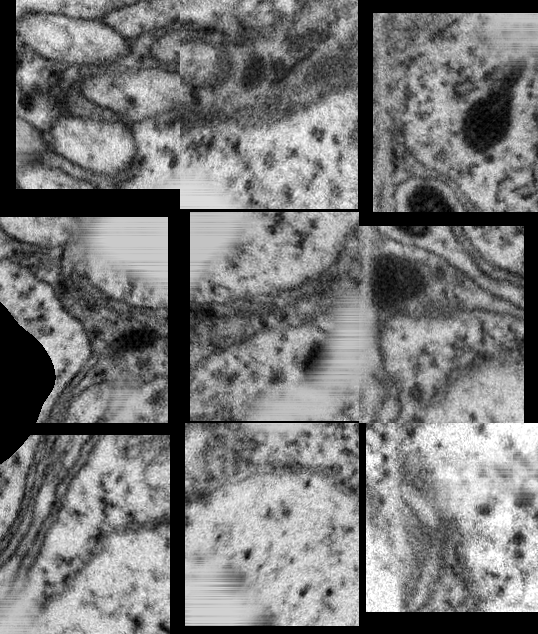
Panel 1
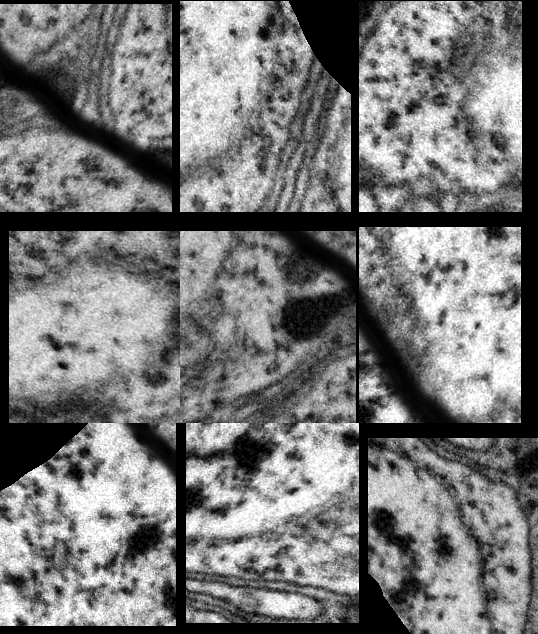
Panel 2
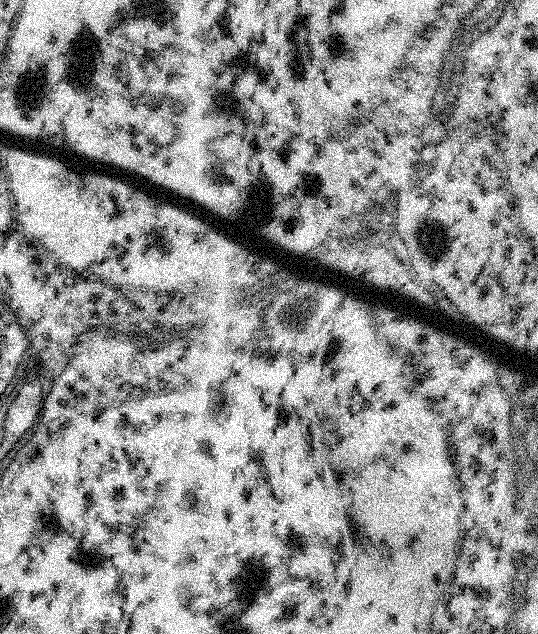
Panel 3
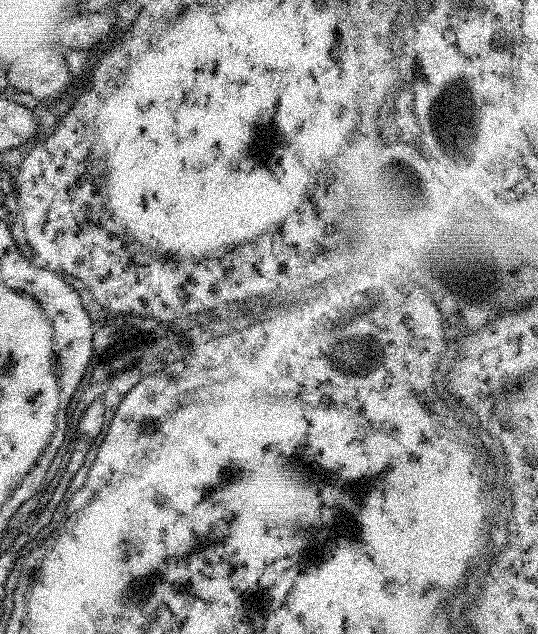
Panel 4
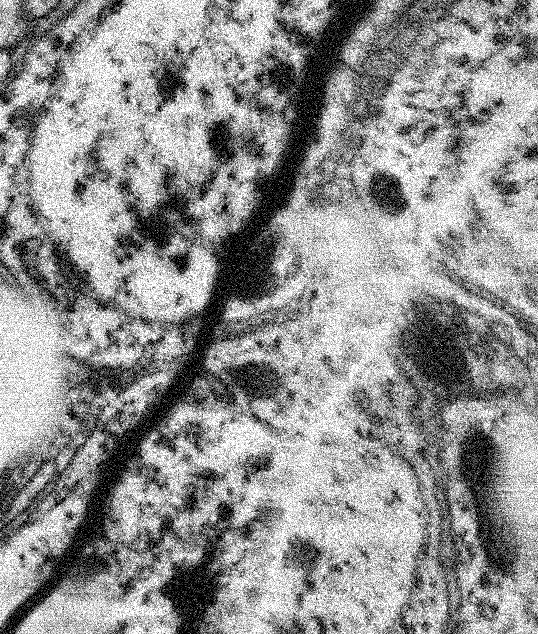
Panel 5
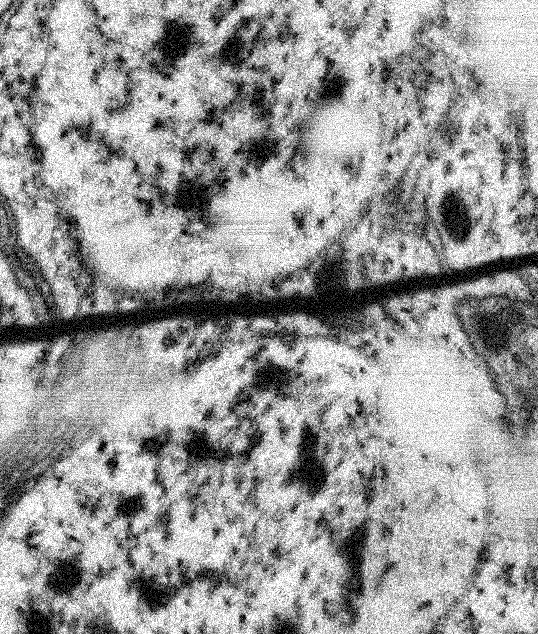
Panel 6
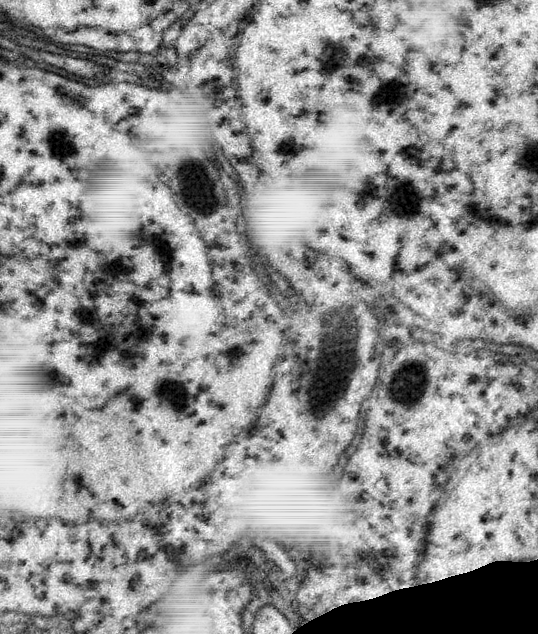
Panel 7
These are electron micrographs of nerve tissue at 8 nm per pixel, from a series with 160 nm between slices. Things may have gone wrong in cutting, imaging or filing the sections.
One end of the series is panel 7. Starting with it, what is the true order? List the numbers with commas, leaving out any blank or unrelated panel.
7, 3, 6, 5, 4, 2, 1

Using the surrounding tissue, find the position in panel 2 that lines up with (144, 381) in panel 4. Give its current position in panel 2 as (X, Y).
(347, 590)

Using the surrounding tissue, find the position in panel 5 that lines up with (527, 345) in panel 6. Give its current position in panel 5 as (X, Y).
(489, 374)

